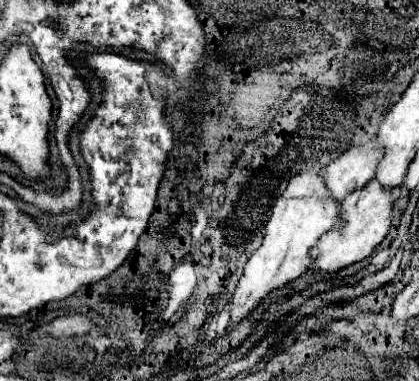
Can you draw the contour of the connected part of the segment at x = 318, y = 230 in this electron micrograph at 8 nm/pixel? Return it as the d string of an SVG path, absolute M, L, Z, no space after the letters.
M312 165L308 167L308 173L300 173L290 179L286 191L278 197L272 215L266 223L266 233L262 245L254 251L254 255L244 265L244 275L240 277L236 291L230 299L230 323L226 327L226 333L230 333L240 321L248 319L250 313L262 303L262 299L296 277L300 277L312 259L308 257L308 251L316 241L326 233L328 229L340 225L338 219L340 203L330 201L328 189L320 177L320 167Z

